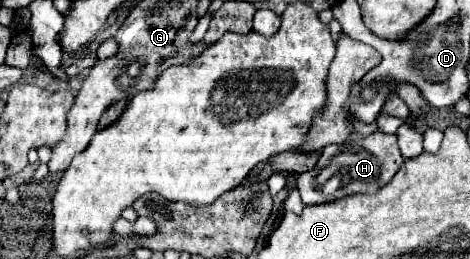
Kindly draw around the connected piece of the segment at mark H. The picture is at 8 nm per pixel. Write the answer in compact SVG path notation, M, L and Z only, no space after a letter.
M375 131L373 135L359 139L359 143L327 145L327 149L321 151L317 165L311 171L299 175L297 189L305 205L321 205L353 193L377 193L383 183L387 185L393 179L401 165L403 157L397 147L397 137Z

